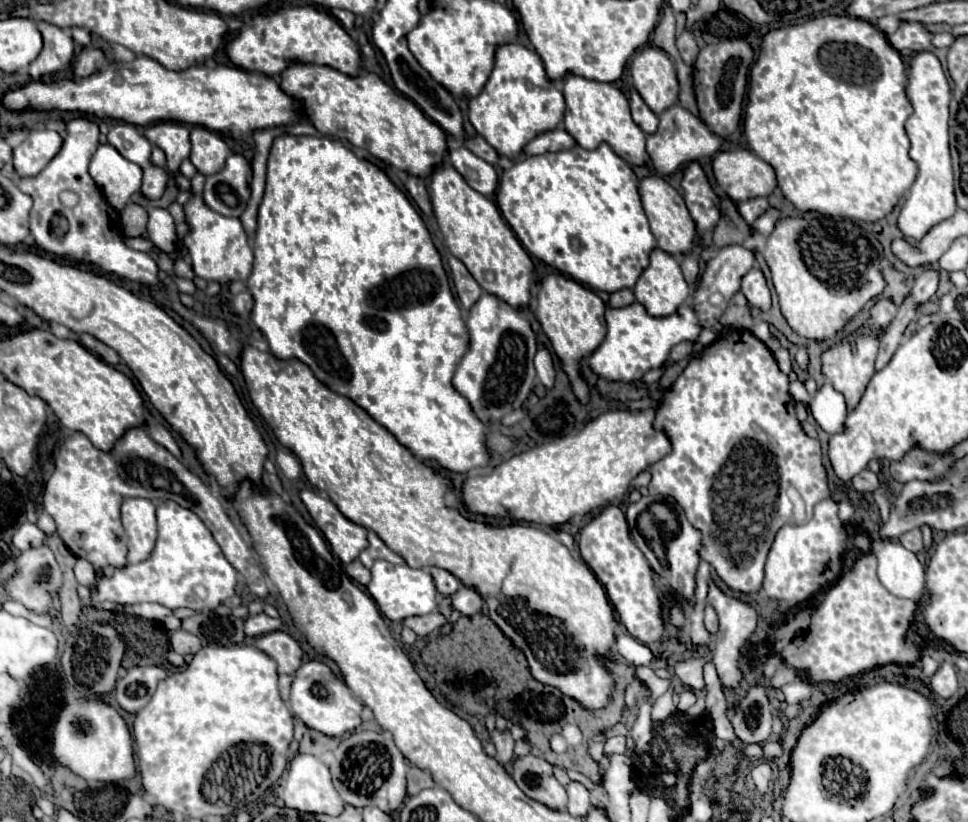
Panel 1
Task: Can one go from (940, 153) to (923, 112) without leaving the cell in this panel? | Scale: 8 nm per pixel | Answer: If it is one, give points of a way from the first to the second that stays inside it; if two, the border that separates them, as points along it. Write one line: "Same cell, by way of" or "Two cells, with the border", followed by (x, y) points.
Same cell, by way of (936, 144)

